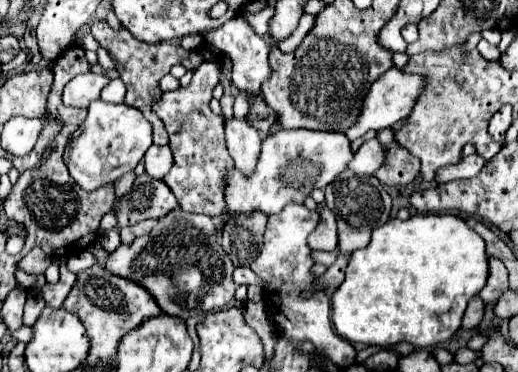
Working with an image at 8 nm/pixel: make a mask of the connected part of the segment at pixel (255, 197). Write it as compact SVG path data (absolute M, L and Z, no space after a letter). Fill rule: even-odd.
M272 129L272 133L262 141L262 153L252 177L244 177L238 169L228 171L226 177L226 211L222 213L218 231L222 223L228 219L228 213L242 211L252 213L254 209L262 209L266 215L280 213L288 203L304 203L314 187L324 189L332 183L352 161L354 153L350 149L350 141L344 133L336 131L286 131Z

